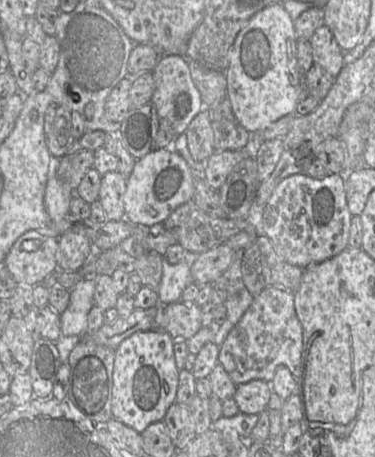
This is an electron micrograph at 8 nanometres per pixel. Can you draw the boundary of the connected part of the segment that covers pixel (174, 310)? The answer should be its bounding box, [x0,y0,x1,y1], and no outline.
[155,301,202,341]

